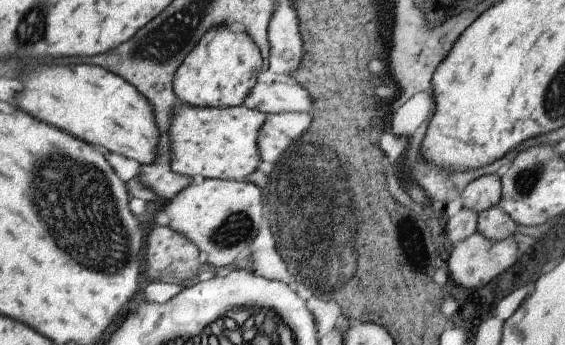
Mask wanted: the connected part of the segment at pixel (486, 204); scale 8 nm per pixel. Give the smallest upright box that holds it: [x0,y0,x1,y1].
[460,175,501,215]

